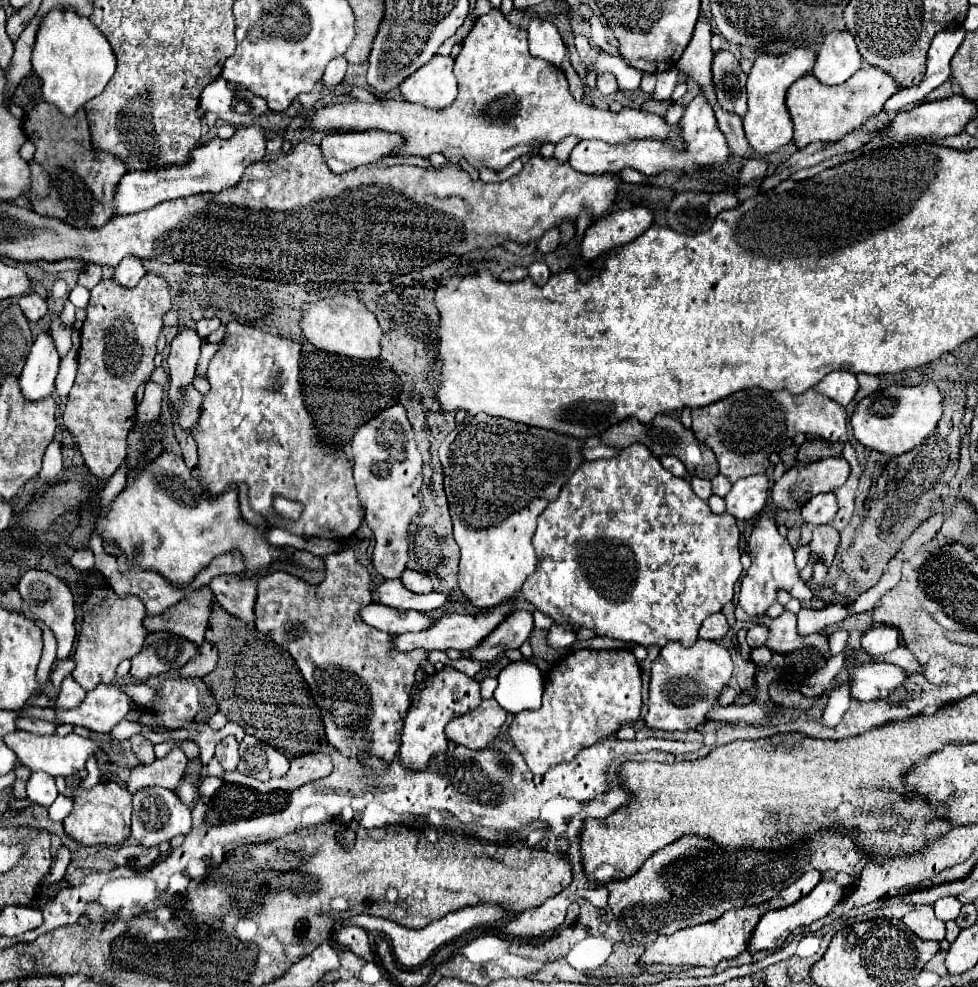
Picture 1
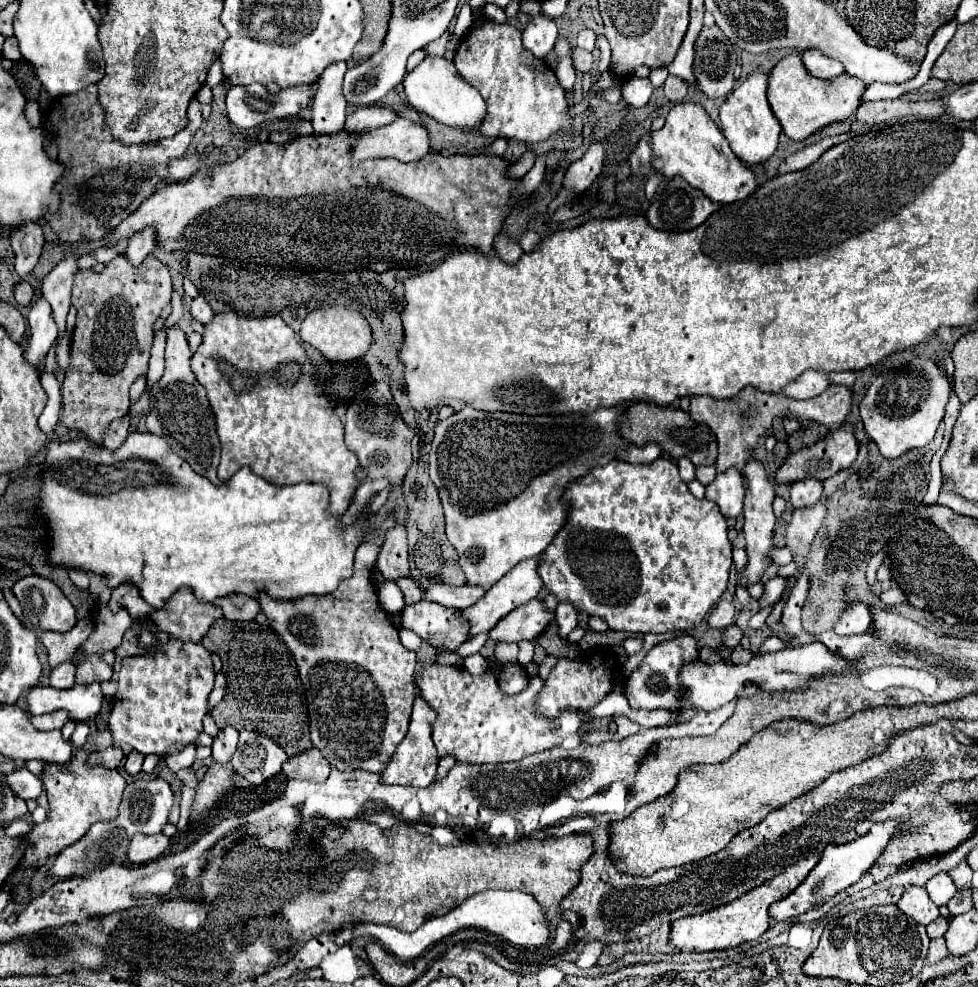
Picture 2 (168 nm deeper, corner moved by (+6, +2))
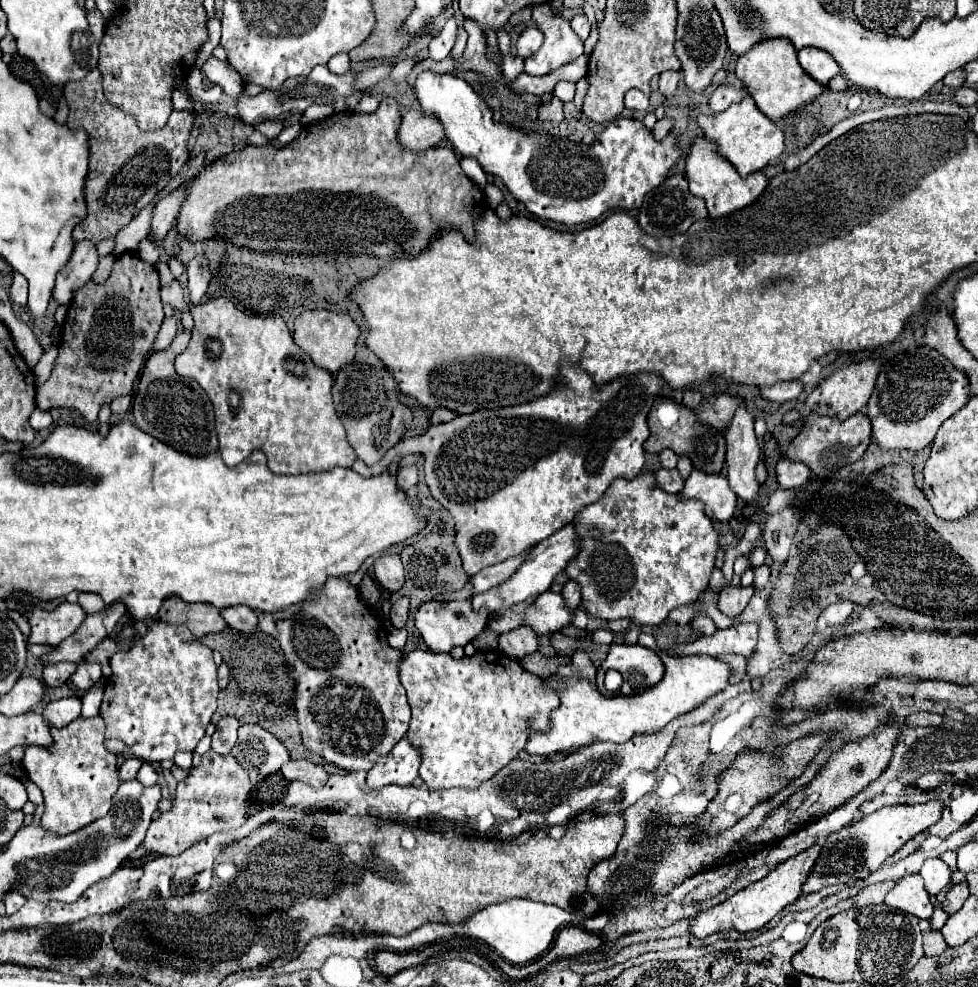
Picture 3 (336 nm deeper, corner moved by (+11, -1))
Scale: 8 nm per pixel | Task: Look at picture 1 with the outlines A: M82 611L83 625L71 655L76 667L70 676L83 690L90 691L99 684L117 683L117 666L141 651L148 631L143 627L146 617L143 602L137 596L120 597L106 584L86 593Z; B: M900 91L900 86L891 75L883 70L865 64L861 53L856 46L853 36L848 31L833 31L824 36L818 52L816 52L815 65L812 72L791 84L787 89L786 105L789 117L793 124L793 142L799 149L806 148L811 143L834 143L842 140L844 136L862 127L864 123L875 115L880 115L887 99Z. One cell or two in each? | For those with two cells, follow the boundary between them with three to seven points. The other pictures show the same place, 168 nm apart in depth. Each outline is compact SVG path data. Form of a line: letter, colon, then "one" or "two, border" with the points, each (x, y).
A: one
B: two, border (863, 64), (847, 79), (834, 85), (823, 83), (811, 73)

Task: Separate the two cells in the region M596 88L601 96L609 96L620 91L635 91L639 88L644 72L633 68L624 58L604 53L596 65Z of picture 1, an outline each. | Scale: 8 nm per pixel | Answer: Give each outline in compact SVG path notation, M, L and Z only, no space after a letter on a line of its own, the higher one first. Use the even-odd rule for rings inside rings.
M604 53L599 57L596 65L597 76L604 71L613 73L617 80L618 89L620 91L635 91L639 88L641 76L644 72L633 68L624 58L618 55L609 55Z
M604 71L603 73L600 73L596 79L596 88L601 92L602 97L613 95L619 91L617 80L615 76L613 76L613 73Z

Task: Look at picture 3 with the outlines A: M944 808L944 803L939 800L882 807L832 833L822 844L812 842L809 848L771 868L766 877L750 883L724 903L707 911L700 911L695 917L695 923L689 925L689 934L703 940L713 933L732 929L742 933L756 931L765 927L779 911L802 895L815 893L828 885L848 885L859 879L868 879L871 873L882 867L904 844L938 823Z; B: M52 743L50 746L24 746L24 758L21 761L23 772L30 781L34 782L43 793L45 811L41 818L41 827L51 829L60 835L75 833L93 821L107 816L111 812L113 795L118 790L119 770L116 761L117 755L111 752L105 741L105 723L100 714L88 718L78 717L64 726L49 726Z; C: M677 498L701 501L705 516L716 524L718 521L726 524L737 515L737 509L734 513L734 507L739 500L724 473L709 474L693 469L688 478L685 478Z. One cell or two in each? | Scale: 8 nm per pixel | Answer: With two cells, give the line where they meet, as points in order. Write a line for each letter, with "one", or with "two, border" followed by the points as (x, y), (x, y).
A: two, border (822, 844), (813, 868), (802, 885), (802, 894)
B: one
C: one

